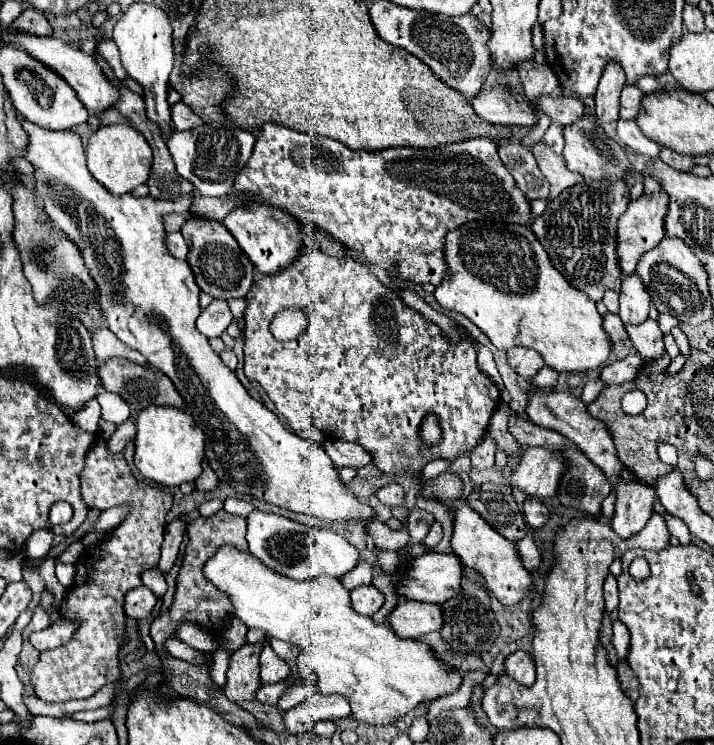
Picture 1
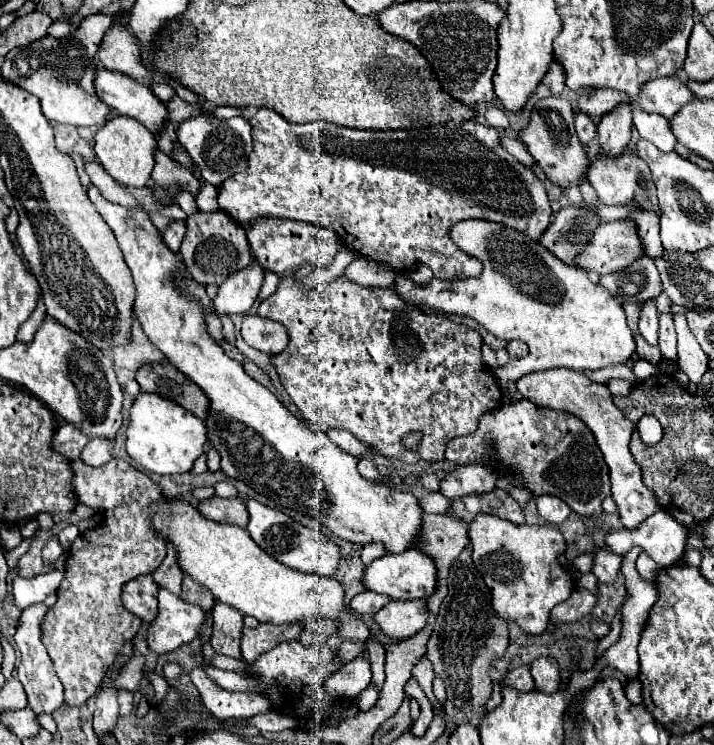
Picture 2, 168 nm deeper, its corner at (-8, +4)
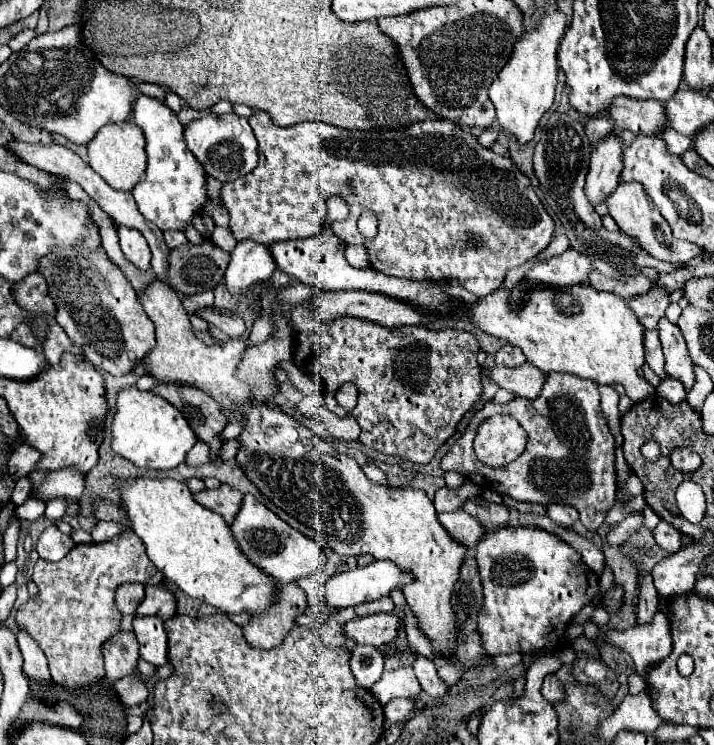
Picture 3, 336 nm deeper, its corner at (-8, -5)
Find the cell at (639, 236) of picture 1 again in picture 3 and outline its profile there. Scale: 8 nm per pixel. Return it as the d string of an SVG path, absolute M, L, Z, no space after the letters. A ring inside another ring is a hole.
M568 249L566 253L562 253L558 257L552 257L548 261L536 263L526 273L522 283L516 289L512 289L512 299L510 299L508 307L512 311L522 309L526 293L532 287L546 287L546 285L566 287L566 285L582 283L582 281L588 279L588 273L592 269L594 269L592 261L588 261L588 257L584 257L582 253L578 253L574 249Z

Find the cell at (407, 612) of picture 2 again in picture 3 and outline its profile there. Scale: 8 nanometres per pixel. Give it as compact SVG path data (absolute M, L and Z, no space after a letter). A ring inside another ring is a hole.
M378 613L368 617L354 617L342 625L344 637L354 643L382 647L394 643L398 633L398 619L392 613Z

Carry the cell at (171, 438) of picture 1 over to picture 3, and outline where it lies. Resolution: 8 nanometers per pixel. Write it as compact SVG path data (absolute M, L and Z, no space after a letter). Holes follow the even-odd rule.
M128 385L118 391L116 413L114 413L114 421L112 421L114 453L126 457L128 461L132 461L134 465L138 465L142 469L172 469L184 461L188 449L192 449L196 443L198 443L198 439L196 439L194 431L190 429L188 421L184 419L184 415L174 405L164 401L160 395L156 395L152 391L142 391L136 385Z

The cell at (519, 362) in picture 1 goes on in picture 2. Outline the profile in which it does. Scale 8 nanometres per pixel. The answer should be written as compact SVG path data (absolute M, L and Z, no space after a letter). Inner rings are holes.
M512 340L508 342L508 352L510 352L510 358L526 358L528 356L528 346L520 340Z

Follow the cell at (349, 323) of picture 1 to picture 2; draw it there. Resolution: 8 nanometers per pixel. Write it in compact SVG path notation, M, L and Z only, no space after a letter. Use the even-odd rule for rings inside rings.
M286 276L286 278L280 280L278 290L270 298L262 300L262 304L258 308L258 316L270 318L274 322L280 322L288 330L290 346L286 346L286 350L282 350L280 354L270 356L270 362L272 362L276 374L280 376L282 386L288 390L292 402L298 406L301 416L316 430L326 432L331 428L340 428L340 430L352 432L362 442L374 446L380 456L396 458L396 460L402 460L402 462L420 462L420 460L426 460L426 462L442 462L444 460L444 454L446 454L446 448L448 448L448 444L454 438L474 434L476 428L478 428L480 418L486 412L492 412L492 410L496 410L500 406L502 388L500 388L498 378L492 374L492 370L482 362L482 348L480 348L482 346L482 338L480 338L480 334L474 328L468 328L466 324L456 324L456 322L448 320L442 314L426 314L426 312L422 312L420 308L404 302L392 288L362 286L362 284L356 284L356 282L348 280L346 276L334 278L332 282L324 284L324 288L304 288L304 286L298 284L298 280L294 276ZM410 430L422 430L422 434L424 434L424 440L422 440L422 446L420 446L418 452L408 452L400 444L402 434L406 434Z

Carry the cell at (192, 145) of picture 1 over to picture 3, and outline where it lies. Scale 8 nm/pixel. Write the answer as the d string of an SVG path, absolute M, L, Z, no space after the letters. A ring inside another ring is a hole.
M208 113L184 127L184 139L194 157L202 163L206 173L222 183L248 175L258 165L258 141L246 117L236 113Z

